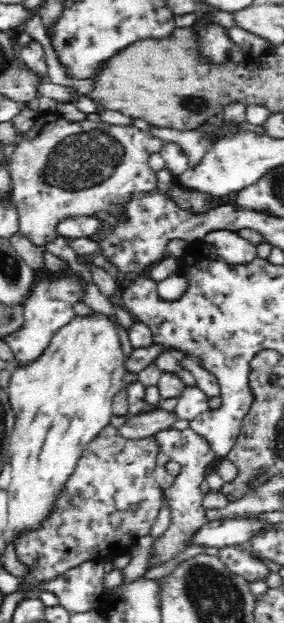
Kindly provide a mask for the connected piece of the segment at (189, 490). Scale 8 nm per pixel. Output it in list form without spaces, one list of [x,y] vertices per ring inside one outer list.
[[[172,428],[161,431],[156,435],[159,439],[159,446],[161,446],[160,451],[168,455],[170,461],[176,461],[180,464],[180,473],[174,477],[172,485],[165,489],[171,511],[170,526],[155,539],[152,554],[148,557],[147,569],[161,566],[174,559],[187,548],[183,546],[183,541],[193,531],[197,531],[199,527],[203,527],[203,524],[208,522],[205,520],[206,510],[202,507],[204,493],[201,492],[200,485],[203,483],[205,473],[207,473],[207,467],[211,465],[211,461],[216,456],[209,442],[203,436],[195,433],[193,429],[188,428],[184,431],[178,431]]]

